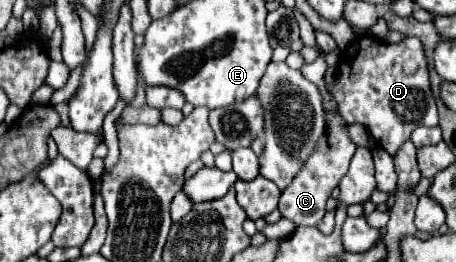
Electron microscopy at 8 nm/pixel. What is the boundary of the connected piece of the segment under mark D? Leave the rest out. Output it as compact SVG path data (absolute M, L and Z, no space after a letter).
M360 37L340 53L338 83L328 89L338 101L340 115L346 123L364 125L372 139L388 155L394 155L416 127L438 125L436 101L430 91L426 65L422 43L416 37L406 37L400 43Z

